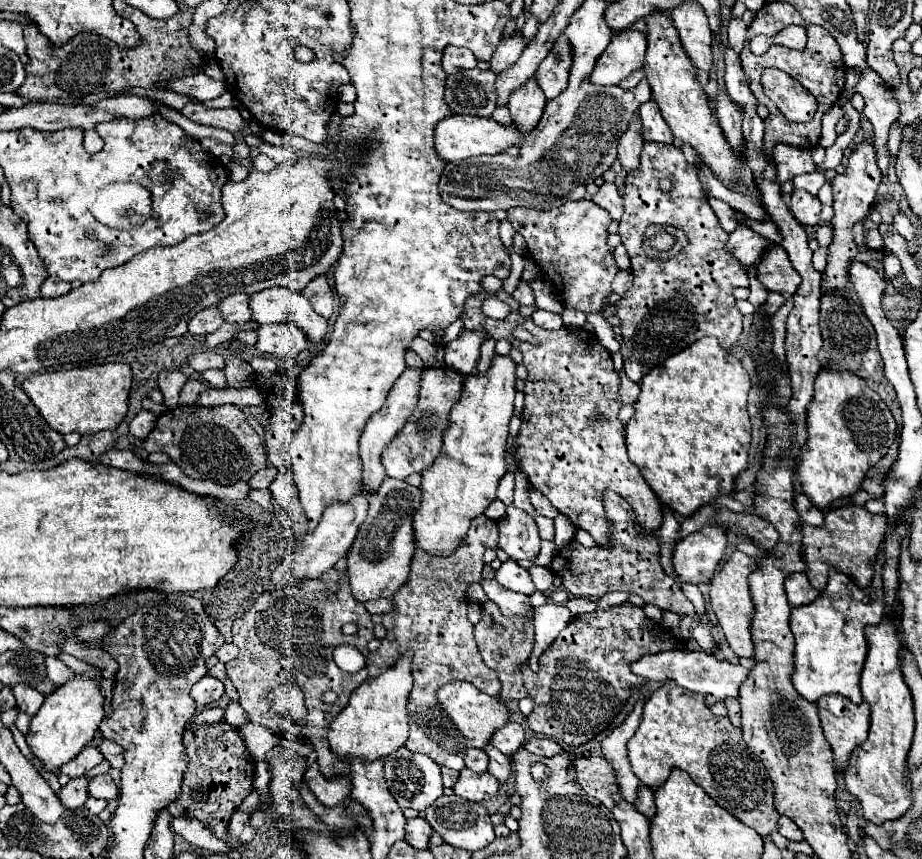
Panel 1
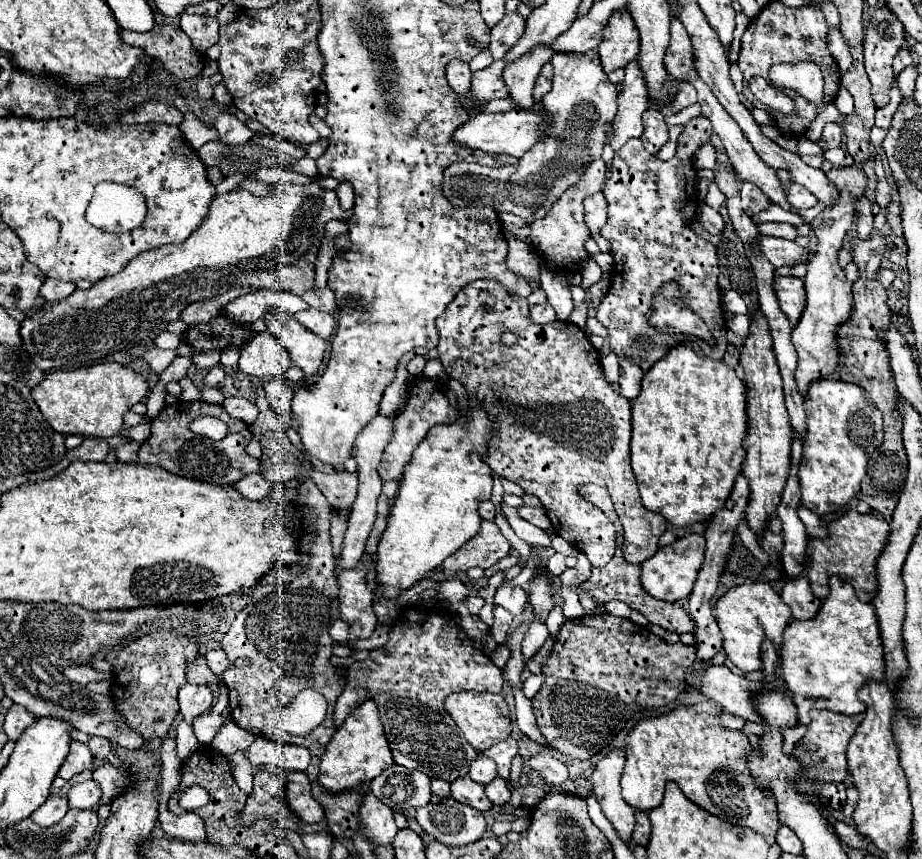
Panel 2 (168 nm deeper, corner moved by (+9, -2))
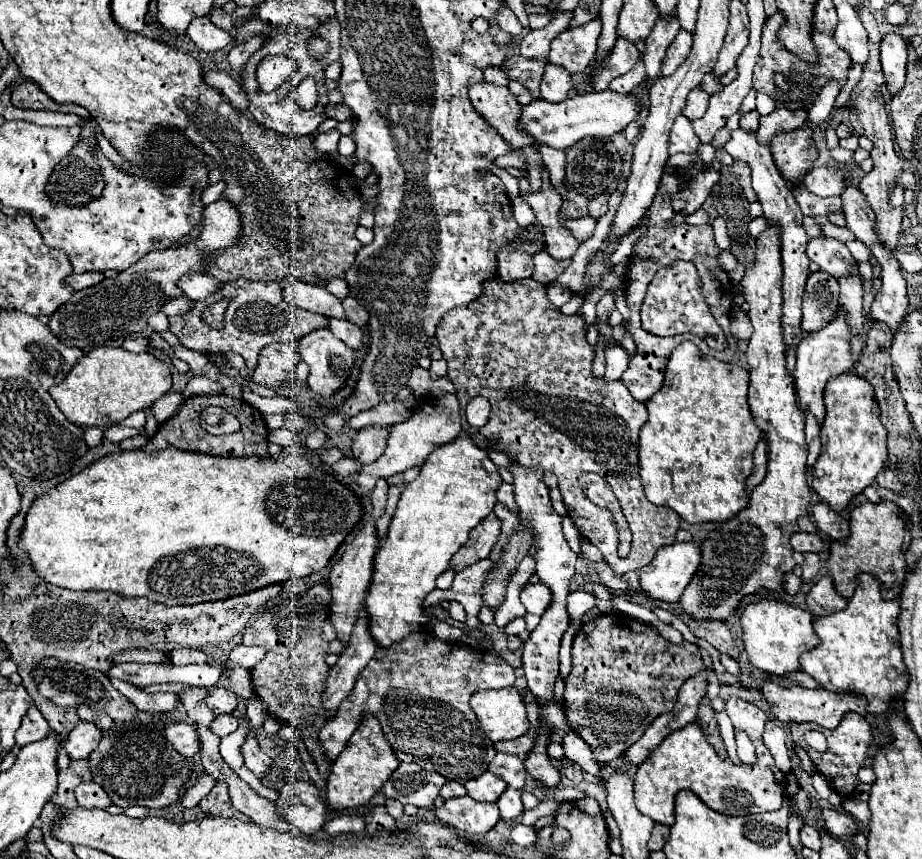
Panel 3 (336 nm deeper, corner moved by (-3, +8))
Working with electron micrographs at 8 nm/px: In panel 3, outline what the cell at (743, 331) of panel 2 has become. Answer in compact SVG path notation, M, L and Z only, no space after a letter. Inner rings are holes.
M742 309L732 313L732 335L736 339L748 339L752 335L752 323L750 323L746 311L742 311Z

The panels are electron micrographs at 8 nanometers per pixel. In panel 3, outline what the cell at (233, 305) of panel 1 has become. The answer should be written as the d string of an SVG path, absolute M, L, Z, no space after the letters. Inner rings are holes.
M294 281L284 289L284 299L290 305L308 309L312 313L320 315L332 315L332 317L346 317L340 299L330 295L324 287L320 285L310 285L302 281Z

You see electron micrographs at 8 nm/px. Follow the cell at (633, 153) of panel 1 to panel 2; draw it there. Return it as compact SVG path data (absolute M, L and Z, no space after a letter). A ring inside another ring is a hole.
M630 61L626 65L626 77L618 93L614 139L610 141L614 151L618 151L630 137L640 137L644 133L644 123L642 123L644 109L648 109L648 87L638 61Z

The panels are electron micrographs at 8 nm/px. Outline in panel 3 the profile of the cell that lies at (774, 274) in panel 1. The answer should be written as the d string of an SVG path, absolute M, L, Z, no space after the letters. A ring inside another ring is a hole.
M824 271L810 273L802 295L802 331L816 331L816 327L824 327L824 323L836 315L836 307L838 281Z

